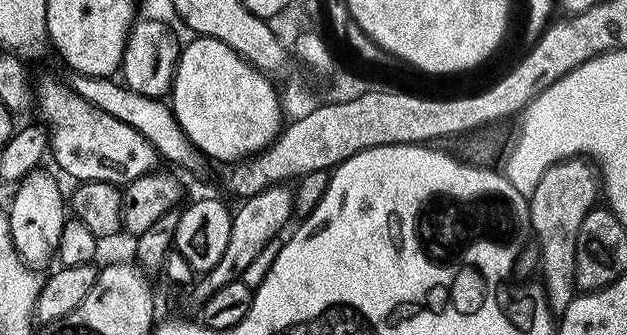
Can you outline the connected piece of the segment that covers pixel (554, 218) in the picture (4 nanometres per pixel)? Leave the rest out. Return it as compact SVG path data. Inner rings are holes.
M584 157L565 159L548 167L543 177L539 177L539 185L535 185L535 193L527 196L529 204L527 223L528 226L533 226L533 231L537 234L536 246L555 247L559 253L576 253L576 238L579 236L580 226L598 202L596 199L599 199L599 172L590 160Z

